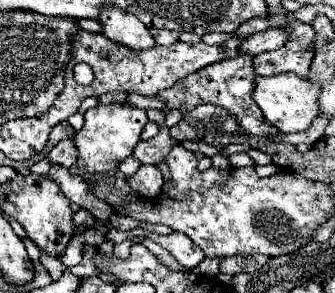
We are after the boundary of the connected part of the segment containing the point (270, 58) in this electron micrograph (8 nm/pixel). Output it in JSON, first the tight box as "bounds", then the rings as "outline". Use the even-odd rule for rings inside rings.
{"bounds":[254,20,314,78],"outline":[[[290,20],[280,26],[288,32],[288,40],[282,48],[254,58],[256,76],[272,76],[278,72],[294,72],[296,76],[306,78],[310,62],[314,58],[314,30],[310,24]]]}

